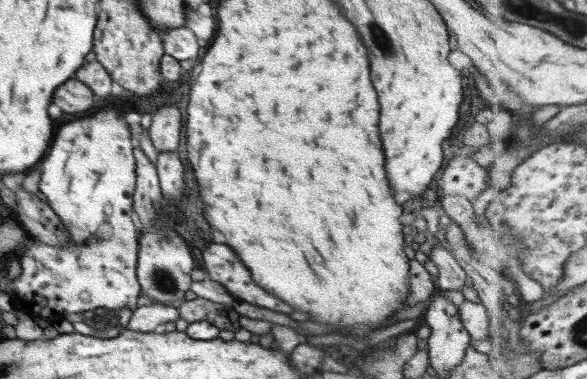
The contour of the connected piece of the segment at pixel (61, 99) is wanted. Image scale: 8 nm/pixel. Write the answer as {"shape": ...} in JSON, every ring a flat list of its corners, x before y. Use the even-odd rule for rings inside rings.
{"shape":[[69,78,53,95,53,103,67,113,85,113,95,107,95,95,85,83]]}

